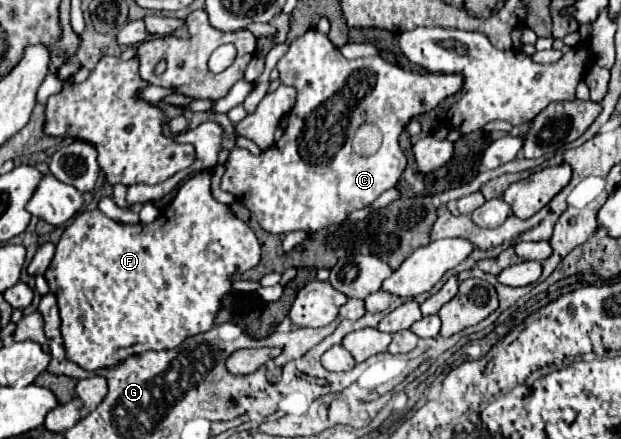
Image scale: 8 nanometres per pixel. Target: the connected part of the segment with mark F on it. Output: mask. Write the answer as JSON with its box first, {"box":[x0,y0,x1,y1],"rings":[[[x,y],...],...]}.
{"box":[45,172,261,372],"rings":[[[199,172],[199,174],[193,174],[191,178],[187,178],[181,184],[181,188],[177,190],[177,196],[173,198],[173,202],[169,204],[171,206],[171,216],[167,216],[167,212],[163,212],[153,224],[143,224],[143,222],[139,222],[139,224],[121,224],[121,222],[115,222],[109,216],[105,216],[101,210],[85,210],[79,216],[75,216],[73,222],[63,230],[61,240],[57,242],[53,262],[45,272],[45,278],[47,278],[49,286],[51,286],[51,292],[57,296],[57,302],[59,302],[61,336],[63,336],[63,344],[65,344],[65,350],[67,350],[67,358],[71,362],[75,362],[81,368],[93,372],[95,368],[105,368],[105,366],[117,364],[125,356],[125,352],[129,348],[137,350],[135,346],[139,346],[139,352],[145,352],[145,350],[171,350],[171,348],[177,348],[185,338],[207,332],[213,326],[213,320],[215,320],[215,314],[219,310],[221,298],[227,294],[227,282],[233,276],[237,276],[241,272],[247,272],[247,270],[251,270],[251,268],[255,268],[259,264],[261,246],[259,246],[259,240],[253,234],[253,230],[243,220],[239,220],[229,210],[229,206],[223,206],[223,204],[215,202],[215,198],[211,198],[209,184],[211,184],[211,174],[209,172]]]}

